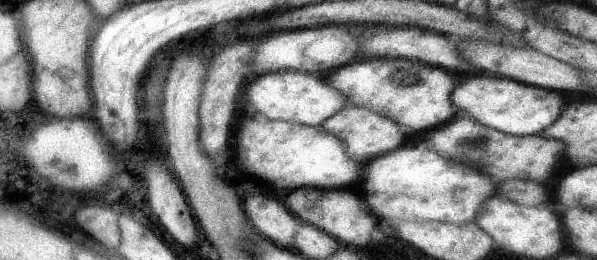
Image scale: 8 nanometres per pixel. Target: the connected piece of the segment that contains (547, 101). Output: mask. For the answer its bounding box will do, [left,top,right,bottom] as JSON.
[450,72,565,135]

